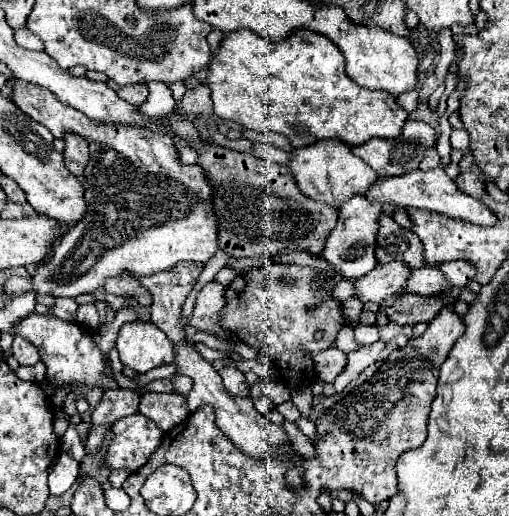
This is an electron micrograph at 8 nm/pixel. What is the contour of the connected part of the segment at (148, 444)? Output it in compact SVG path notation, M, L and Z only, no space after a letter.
M131 414L117 420L111 426L111 442L103 454L103 466L113 470L135 472L150 457L152 450L158 448L163 438L161 429L143 414Z

